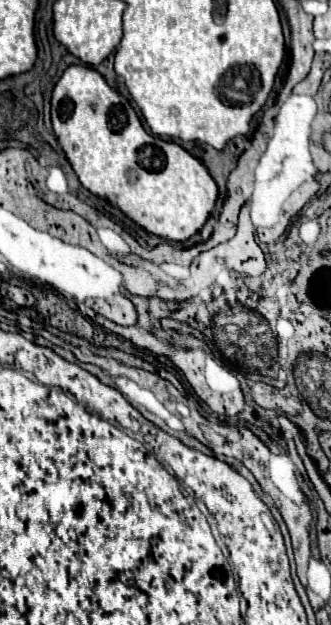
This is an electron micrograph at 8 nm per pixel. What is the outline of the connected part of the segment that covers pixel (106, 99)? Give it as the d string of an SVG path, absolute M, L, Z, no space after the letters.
M86 64L68 66L52 90L50 106L58 144L86 190L116 204L136 224L166 240L184 242L204 226L218 196L218 186L206 166L180 144L146 132L132 104L116 88L110 88L96 68Z

